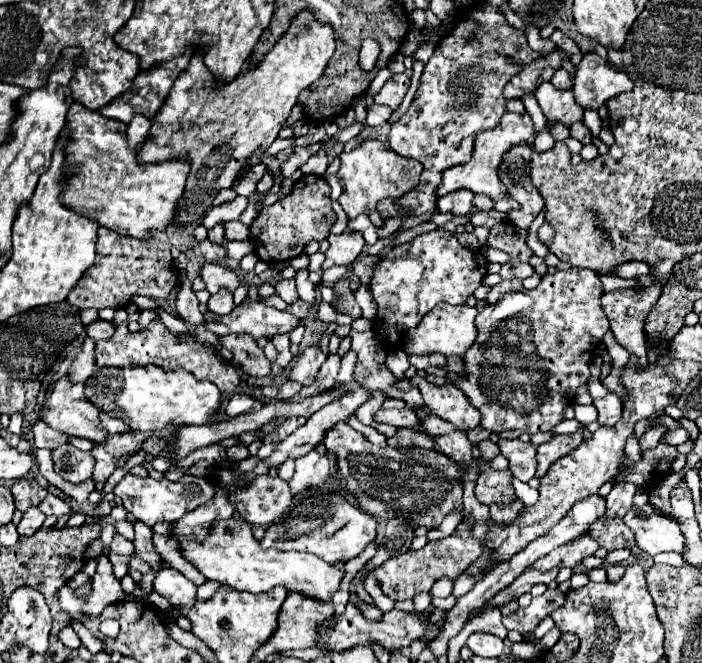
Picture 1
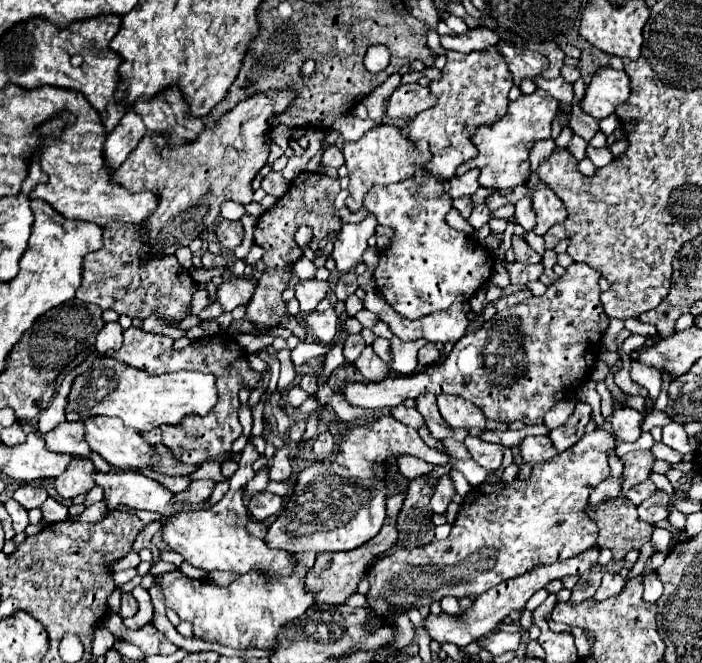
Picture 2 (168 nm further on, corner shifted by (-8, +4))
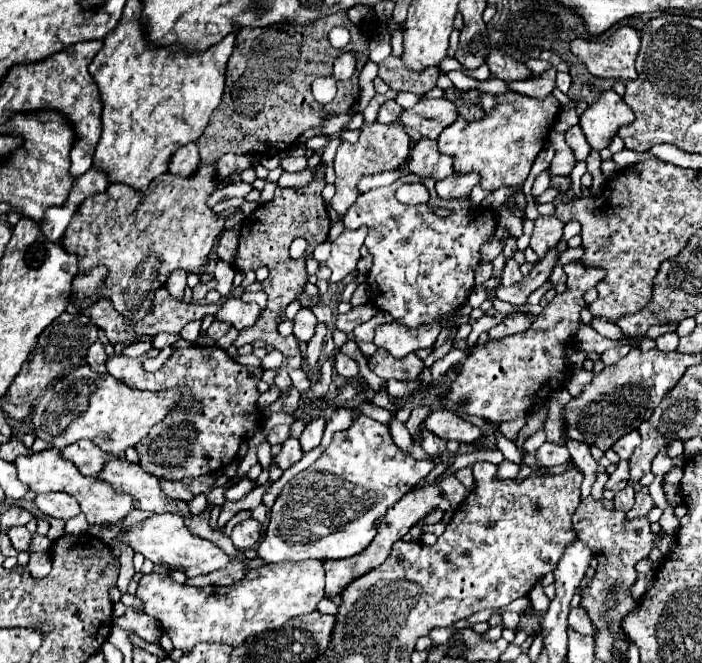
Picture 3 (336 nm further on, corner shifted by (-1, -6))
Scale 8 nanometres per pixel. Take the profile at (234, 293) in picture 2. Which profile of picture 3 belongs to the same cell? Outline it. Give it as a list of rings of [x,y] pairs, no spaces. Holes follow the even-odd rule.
[[[229,298],[217,312],[217,318],[231,322],[237,330],[245,330],[257,322],[259,314],[261,314],[261,308],[255,302],[247,304],[239,298]]]

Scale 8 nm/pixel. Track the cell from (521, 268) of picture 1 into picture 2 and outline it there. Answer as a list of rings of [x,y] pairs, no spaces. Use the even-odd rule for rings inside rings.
[[[514,262],[508,266],[508,274],[510,274],[510,282],[512,284],[526,284],[530,280],[538,280],[540,274],[542,274],[544,266],[542,264],[520,264],[520,262]]]

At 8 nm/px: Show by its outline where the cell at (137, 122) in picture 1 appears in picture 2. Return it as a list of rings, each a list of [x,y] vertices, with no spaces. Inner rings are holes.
[[[128,110],[124,118],[118,122],[118,126],[108,134],[108,140],[104,144],[104,158],[108,168],[116,170],[128,158],[128,154],[138,146],[142,136],[144,136],[142,116]]]

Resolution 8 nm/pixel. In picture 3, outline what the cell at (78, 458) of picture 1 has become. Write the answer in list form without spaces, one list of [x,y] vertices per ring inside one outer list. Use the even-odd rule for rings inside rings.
[[[51,492],[51,494],[39,494],[35,498],[37,508],[47,516],[47,518],[59,518],[59,520],[71,520],[75,518],[81,510],[77,506],[77,500],[71,498],[65,492]]]

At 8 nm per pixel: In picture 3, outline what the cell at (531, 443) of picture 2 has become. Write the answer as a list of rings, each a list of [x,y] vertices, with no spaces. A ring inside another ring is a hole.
[[[545,442],[539,450],[537,450],[537,458],[543,462],[543,466],[551,468],[551,466],[561,466],[561,464],[567,464],[571,460],[569,456],[569,450],[565,444],[551,444],[551,442]]]

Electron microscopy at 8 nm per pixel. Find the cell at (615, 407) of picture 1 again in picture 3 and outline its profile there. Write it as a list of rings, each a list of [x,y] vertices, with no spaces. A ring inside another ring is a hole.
[[[633,430],[633,432],[625,434],[623,438],[619,438],[619,440],[615,442],[613,450],[619,454],[621,460],[629,460],[631,454],[633,454],[633,450],[635,450],[635,446],[639,446],[639,444],[641,444],[641,436],[639,436],[637,430]]]

